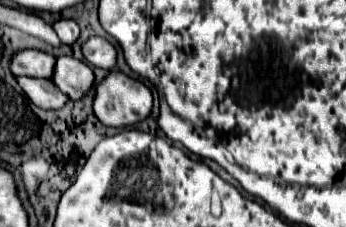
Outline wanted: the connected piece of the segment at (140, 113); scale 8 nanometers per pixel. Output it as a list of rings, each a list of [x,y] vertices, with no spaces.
[[[118,70],[110,72],[96,86],[94,114],[106,126],[124,128],[148,118],[152,110],[152,92],[140,82]]]

